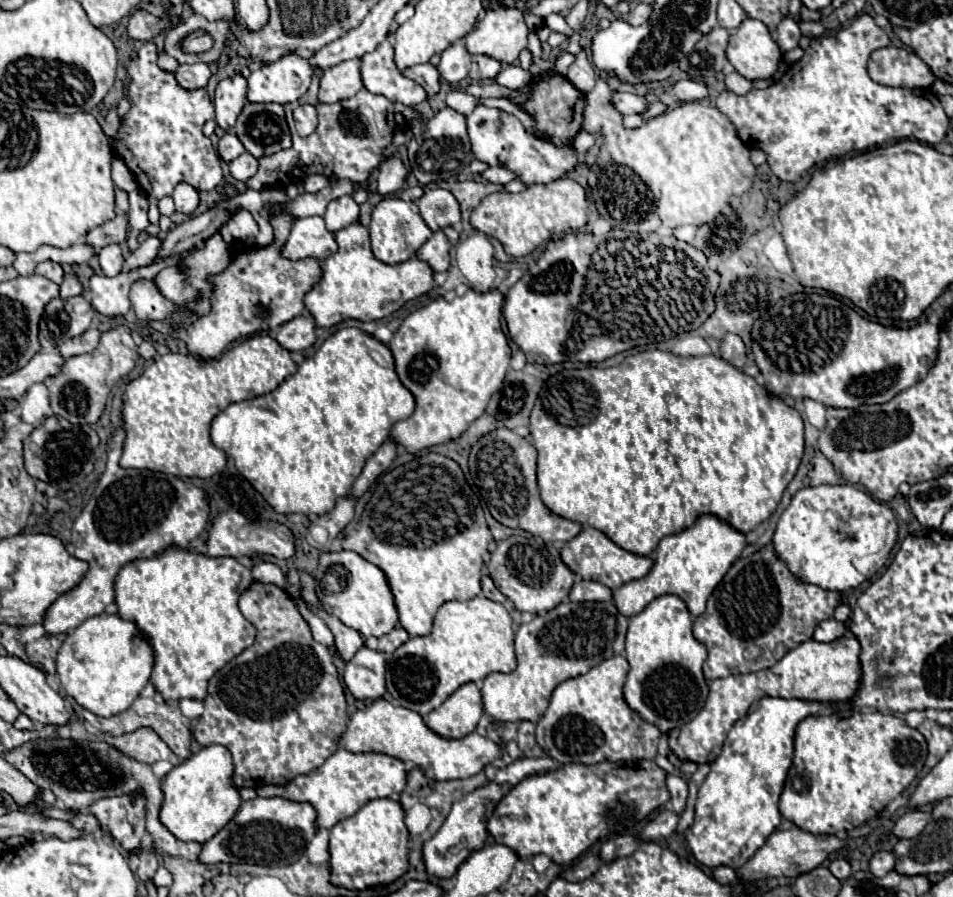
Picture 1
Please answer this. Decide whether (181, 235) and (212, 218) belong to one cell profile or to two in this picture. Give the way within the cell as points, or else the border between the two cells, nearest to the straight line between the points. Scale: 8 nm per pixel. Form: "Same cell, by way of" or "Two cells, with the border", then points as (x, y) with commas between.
Same cell, by way of (198, 227)

